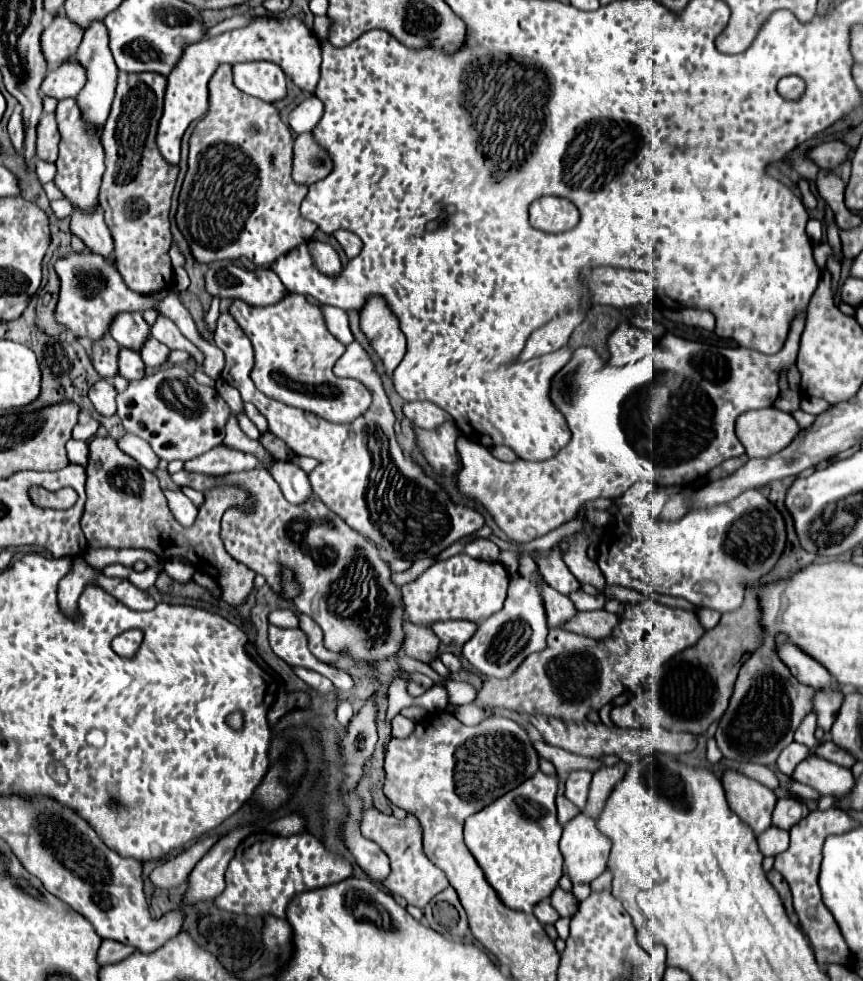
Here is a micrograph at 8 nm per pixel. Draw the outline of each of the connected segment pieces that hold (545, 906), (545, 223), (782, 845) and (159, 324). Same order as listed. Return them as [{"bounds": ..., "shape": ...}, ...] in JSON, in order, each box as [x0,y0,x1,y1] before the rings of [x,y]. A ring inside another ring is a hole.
[{"bounds":[533,901,559,925],"shape":[[[541,901],[533,913],[541,925],[553,925],[559,919],[559,913],[549,905],[549,901]]]},{"bounds":[531,197,579,233],"shape":[[[539,197],[531,203],[531,225],[545,233],[561,233],[579,223],[579,211],[561,197]]]},{"bounds":[759,827,789,855],"shape":[[[769,827],[759,835],[759,851],[763,855],[779,855],[787,849],[789,845],[789,831],[779,829],[779,827]]]},{"bounds":[151,315,203,367],"shape":[[[159,315],[151,328],[151,335],[167,345],[171,350],[185,350],[192,354],[198,367],[202,367],[203,353],[179,331],[177,326],[169,319]]]}]

